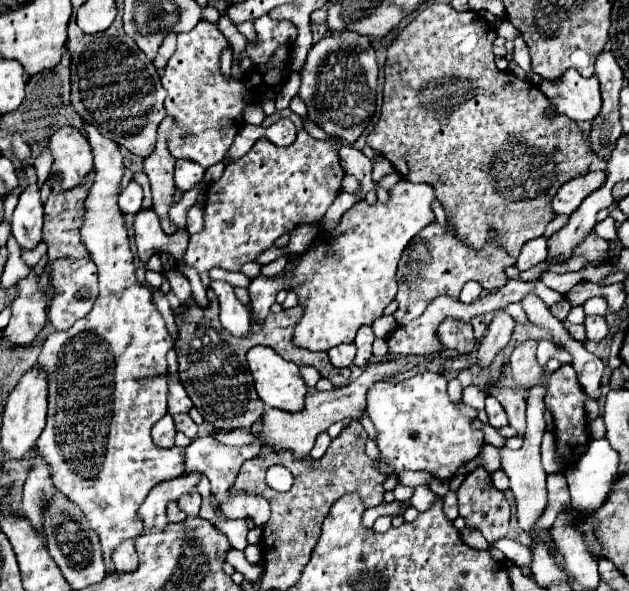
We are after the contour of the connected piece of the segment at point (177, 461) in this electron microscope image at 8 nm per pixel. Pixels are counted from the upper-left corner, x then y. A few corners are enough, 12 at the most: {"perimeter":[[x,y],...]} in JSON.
{"perimeter":[[95,157],[81,241],[101,293],[47,335],[53,485],[111,551],[185,473],[153,443],[173,347],[135,277],[123,157]]}

